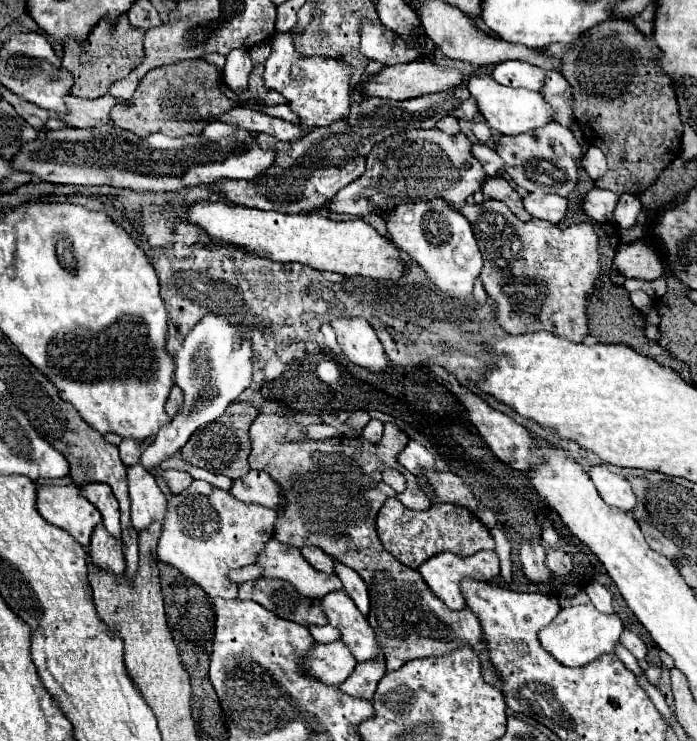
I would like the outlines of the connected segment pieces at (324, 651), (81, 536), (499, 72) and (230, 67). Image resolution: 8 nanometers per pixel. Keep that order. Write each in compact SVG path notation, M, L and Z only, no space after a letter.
M336 640L330 644L316 644L316 650L310 650L304 658L304 666L320 682L342 684L352 674L356 660L350 648L342 640Z
M42 486L38 488L38 512L50 524L66 530L84 548L90 544L94 528L102 522L98 508L82 496L80 486Z
M508 60L508 62L502 62L496 66L496 70L492 72L492 78L504 86L540 92L544 86L546 72L534 64L528 64L528 62Z
M242 48L230 50L224 66L224 84L230 90L244 90L250 70L252 70L252 60L248 56L248 50Z

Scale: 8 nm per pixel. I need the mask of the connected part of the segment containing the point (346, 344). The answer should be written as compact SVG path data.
M336 318L330 324L338 336L338 344L344 356L350 362L370 372L386 370L388 358L384 354L384 348L364 318Z

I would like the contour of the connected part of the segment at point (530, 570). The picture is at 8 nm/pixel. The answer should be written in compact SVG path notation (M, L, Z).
M526 542L520 548L520 564L522 564L522 572L524 576L538 584L538 582L548 582L554 574L550 572L550 568L546 566L546 552L544 546L538 542Z

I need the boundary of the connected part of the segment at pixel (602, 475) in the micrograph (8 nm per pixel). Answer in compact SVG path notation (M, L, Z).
M594 466L590 470L590 478L592 482L596 484L596 490L598 494L602 496L602 500L608 504L608 506L614 506L614 508L620 508L624 512L632 512L634 506L636 506L636 496L634 492L630 490L630 484L618 476L618 474L612 474L610 470L606 470L604 466Z

